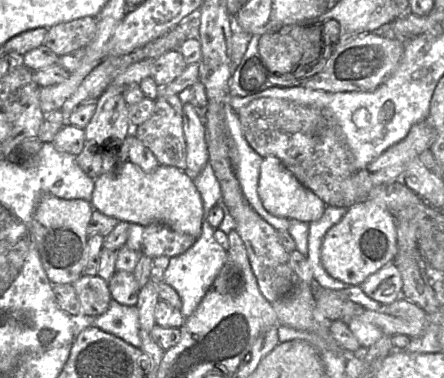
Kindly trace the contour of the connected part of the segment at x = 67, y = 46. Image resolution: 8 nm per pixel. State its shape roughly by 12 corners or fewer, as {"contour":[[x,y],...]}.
{"contour":[[95,17],[49,28],[44,45],[60,57],[93,40]]}

